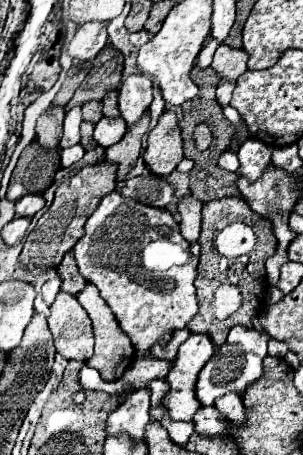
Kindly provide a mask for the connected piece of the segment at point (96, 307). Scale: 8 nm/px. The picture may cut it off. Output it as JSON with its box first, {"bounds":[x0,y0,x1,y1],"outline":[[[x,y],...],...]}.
{"bounds":[76,283,134,381],"outline":[[[86,283],[84,289],[76,295],[80,305],[86,309],[86,313],[90,315],[92,319],[92,327],[94,327],[94,337],[96,337],[96,345],[94,345],[94,355],[86,361],[88,367],[94,367],[100,371],[102,379],[106,381],[112,381],[112,379],[120,379],[122,373],[128,369],[128,365],[132,363],[134,359],[134,349],[132,349],[132,343],[128,341],[128,337],[122,333],[120,325],[116,325],[116,319],[112,317],[112,311],[108,309],[106,301],[100,297],[96,285],[92,283]]]}

